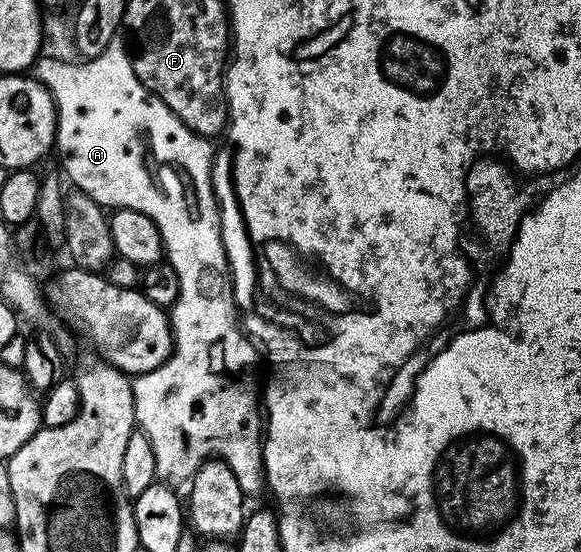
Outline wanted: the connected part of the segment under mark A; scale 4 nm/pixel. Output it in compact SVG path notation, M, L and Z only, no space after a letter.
M114 40L111 45L97 58L88 60L76 60L77 62L64 62L61 58L38 57L31 67L32 77L48 86L53 94L53 102L57 105L57 140L55 143L55 154L61 157L59 163L64 177L73 181L72 185L82 190L104 208L131 208L147 215L159 228L159 236L165 245L164 257L173 266L174 274L178 278L178 294L171 309L168 311L169 325L173 327L173 353L159 368L155 368L146 374L138 374L132 379L133 383L133 416L136 425L151 440L151 448L157 458L158 471L173 470L176 466L189 466L193 468L198 465L199 460L208 459L210 456L221 459L235 472L235 480L239 480L239 488L247 496L253 496L263 490L263 463L261 460L261 448L263 445L263 414L259 409L259 382L253 375L253 352L257 350L252 338L245 333L239 325L239 311L233 305L233 279L229 277L229 261L225 255L225 249L221 243L221 211L217 209L217 197L213 194L213 155L215 146L210 139L204 138L202 134L196 134L159 96L152 94L149 89L135 76L133 59L126 43Z

